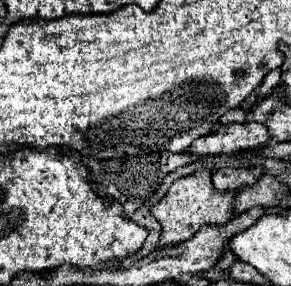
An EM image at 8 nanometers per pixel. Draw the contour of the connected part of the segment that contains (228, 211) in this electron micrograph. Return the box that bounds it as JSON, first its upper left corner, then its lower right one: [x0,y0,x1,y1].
[152,170,236,246]

